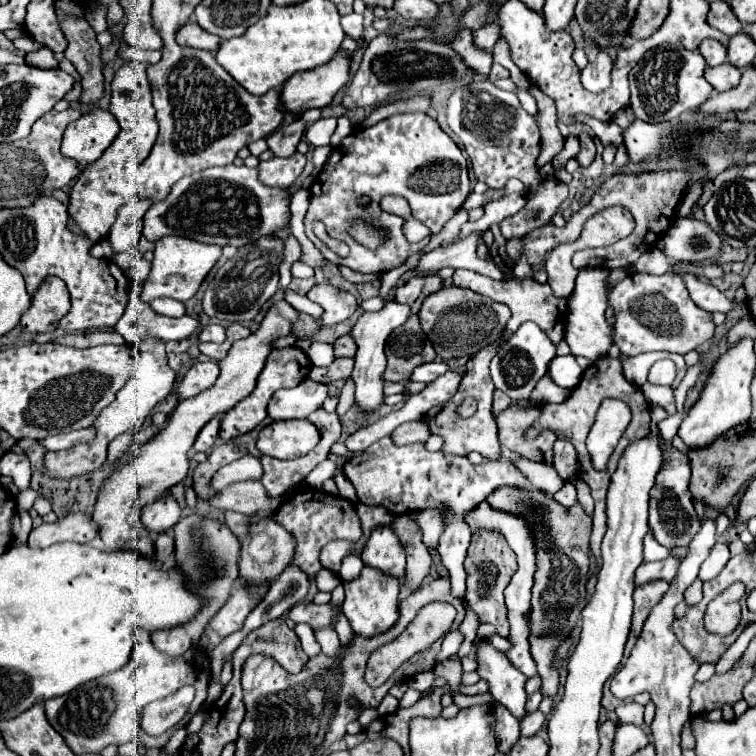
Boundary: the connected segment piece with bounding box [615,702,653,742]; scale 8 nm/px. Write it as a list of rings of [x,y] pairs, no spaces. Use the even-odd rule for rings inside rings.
[[[621,704],[615,708],[615,714],[619,718],[621,724],[635,724],[645,730],[646,734],[649,736],[650,742],[653,742],[652,732],[649,726],[644,723],[643,719],[643,706],[641,704]]]

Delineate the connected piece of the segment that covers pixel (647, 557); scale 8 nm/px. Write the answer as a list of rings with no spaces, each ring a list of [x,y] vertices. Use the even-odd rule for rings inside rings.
[[[651,534],[645,536],[645,544],[643,544],[643,560],[645,560],[645,562],[663,560],[663,558],[669,558],[669,556],[673,556],[673,550],[671,550],[671,548],[661,546]]]

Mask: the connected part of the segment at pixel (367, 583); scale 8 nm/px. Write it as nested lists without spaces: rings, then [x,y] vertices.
[[[363,568],[361,574],[345,582],[345,600],[343,600],[343,614],[347,616],[351,628],[359,636],[377,636],[387,632],[397,620],[399,620],[399,594],[401,594],[401,582],[393,576],[383,576],[383,572],[375,572],[375,568]]]

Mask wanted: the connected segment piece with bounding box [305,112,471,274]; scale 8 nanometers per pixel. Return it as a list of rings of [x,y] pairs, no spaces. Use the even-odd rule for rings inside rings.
[[[423,112],[395,114],[365,130],[349,134],[341,146],[333,148],[323,170],[311,186],[311,204],[305,214],[305,232],[309,240],[319,248],[319,252],[337,266],[345,264],[363,274],[393,270],[401,266],[411,254],[425,248],[427,238],[419,244],[407,242],[407,238],[401,232],[404,218],[381,210],[375,214],[379,198],[385,194],[405,196],[413,216],[421,220],[433,234],[437,234],[445,226],[445,222],[451,220],[453,214],[463,206],[469,192],[471,184],[467,176],[467,162],[459,146],[439,128],[439,124]],[[361,196],[369,196],[367,206],[359,204]],[[353,218],[367,218],[373,222],[377,220],[377,224],[383,224],[391,230],[391,236],[379,250],[367,250],[347,234],[347,226]],[[313,220],[325,222],[327,234],[349,246],[351,252],[347,258],[341,258],[331,248],[325,248],[325,242],[321,242],[311,230]]]

